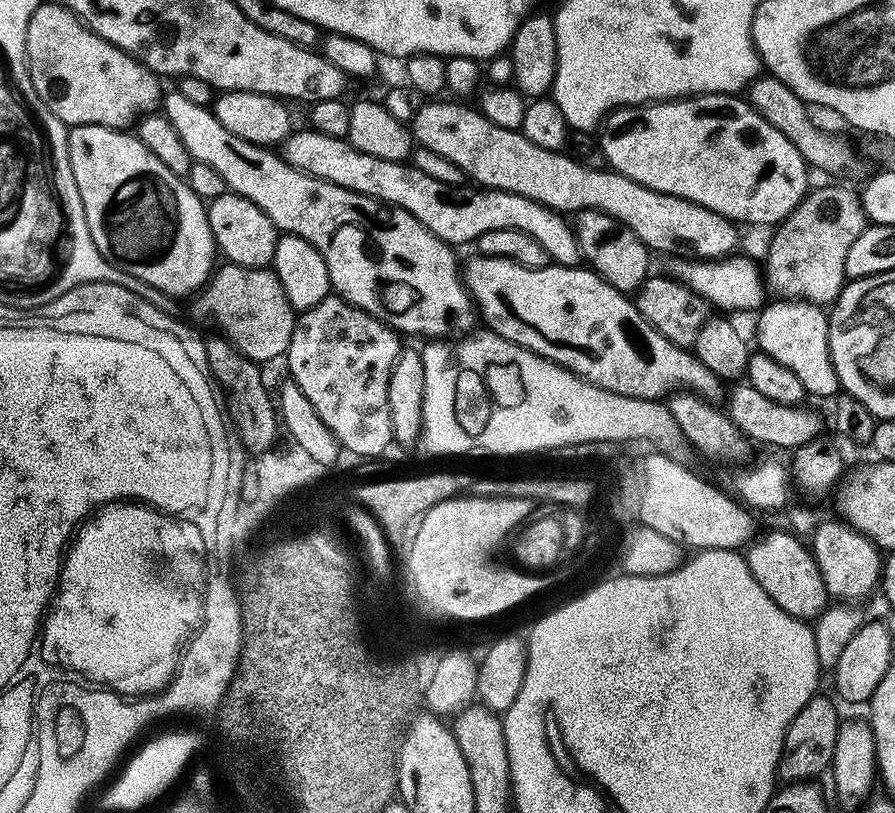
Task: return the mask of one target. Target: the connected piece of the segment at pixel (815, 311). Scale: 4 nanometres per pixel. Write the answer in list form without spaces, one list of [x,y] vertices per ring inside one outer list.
[[[776,298],[759,309],[759,351],[770,354],[776,362],[782,362],[786,370],[794,370],[805,393],[811,396],[835,397],[841,391],[840,379],[832,365],[828,349],[829,313],[819,304],[799,298]]]

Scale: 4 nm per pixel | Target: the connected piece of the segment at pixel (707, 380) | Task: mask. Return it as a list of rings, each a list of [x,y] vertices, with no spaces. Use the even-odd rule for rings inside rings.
[[[474,254],[468,260],[468,265],[463,265],[462,280],[466,285],[466,292],[469,297],[476,299],[476,308],[480,311],[482,319],[488,323],[487,331],[489,333],[506,338],[510,342],[514,342],[523,348],[529,348],[531,352],[535,352],[537,356],[545,356],[548,360],[553,360],[555,364],[560,364],[573,372],[574,375],[580,376],[587,380],[590,384],[597,384],[598,387],[604,388],[607,392],[613,392],[619,396],[626,396],[634,400],[658,400],[663,401],[665,398],[671,397],[673,394],[688,393],[695,394],[697,397],[703,398],[705,401],[715,401],[715,396],[719,394],[722,381],[719,376],[706,367],[703,362],[698,359],[689,349],[679,348],[674,342],[670,342],[662,335],[655,326],[650,322],[646,322],[646,318],[642,318],[642,314],[636,309],[635,303],[625,293],[619,292],[614,286],[610,286],[601,276],[597,276],[595,271],[588,266],[549,266],[547,268],[527,268],[526,266],[518,266],[509,260],[503,260],[497,256],[483,256]]]

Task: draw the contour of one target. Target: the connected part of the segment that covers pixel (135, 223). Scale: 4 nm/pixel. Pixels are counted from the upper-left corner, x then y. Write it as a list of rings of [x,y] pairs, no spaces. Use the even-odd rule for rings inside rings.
[[[97,124],[75,125],[68,134],[68,153],[70,170],[74,170],[74,182],[78,182],[78,194],[82,194],[82,206],[86,206],[86,226],[90,226],[90,238],[94,238],[94,246],[98,246],[100,253],[111,258],[134,278],[154,286],[154,290],[162,290],[167,296],[173,298],[185,298],[184,296],[198,291],[200,287],[203,289],[209,283],[214,272],[212,259],[218,256],[218,249],[216,241],[212,239],[205,201],[201,200],[200,195],[188,185],[185,177],[176,176],[166,166],[162,166],[162,162],[158,162],[158,158],[154,158],[154,154],[146,150],[144,143],[128,130],[117,130]]]

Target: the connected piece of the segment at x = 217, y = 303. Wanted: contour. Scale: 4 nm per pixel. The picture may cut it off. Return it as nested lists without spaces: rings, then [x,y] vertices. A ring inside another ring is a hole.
[[[231,262],[211,277],[207,289],[208,304],[216,320],[225,328],[233,344],[253,362],[283,357],[298,316],[292,303],[286,298],[286,290],[271,267],[247,268]],[[220,272],[220,273],[219,273]],[[212,288],[212,289],[211,289]],[[228,332],[229,333],[228,333]]]

